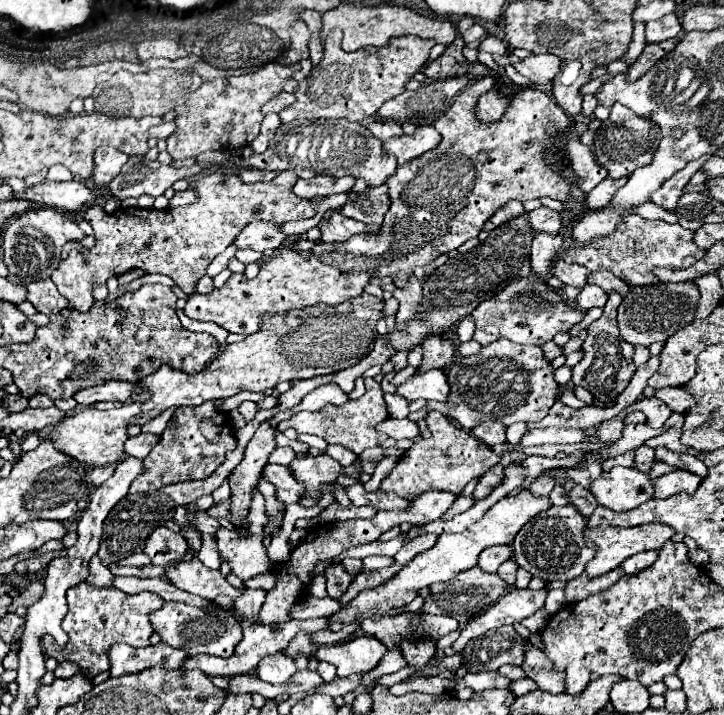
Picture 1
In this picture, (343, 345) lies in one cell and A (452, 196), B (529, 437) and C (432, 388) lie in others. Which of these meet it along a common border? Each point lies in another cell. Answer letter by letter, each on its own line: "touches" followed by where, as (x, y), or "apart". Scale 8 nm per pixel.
A: touches (301, 309)
B: apart
C: apart

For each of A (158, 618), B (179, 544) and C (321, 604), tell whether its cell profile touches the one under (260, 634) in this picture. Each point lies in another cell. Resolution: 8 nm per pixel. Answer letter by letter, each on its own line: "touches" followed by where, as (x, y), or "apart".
A: touches (221, 656)
B: apart
C: touches (310, 618)

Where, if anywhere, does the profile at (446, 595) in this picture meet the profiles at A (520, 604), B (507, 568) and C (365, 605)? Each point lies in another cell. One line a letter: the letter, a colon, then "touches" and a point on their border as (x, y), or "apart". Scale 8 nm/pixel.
A: touches (485, 609)
B: touches (502, 579)
C: touches (454, 578)

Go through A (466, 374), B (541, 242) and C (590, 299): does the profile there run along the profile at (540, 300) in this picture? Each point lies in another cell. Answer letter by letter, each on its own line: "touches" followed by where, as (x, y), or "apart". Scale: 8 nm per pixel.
A: touches (514, 342)
B: touches (538, 276)
C: touches (578, 309)

